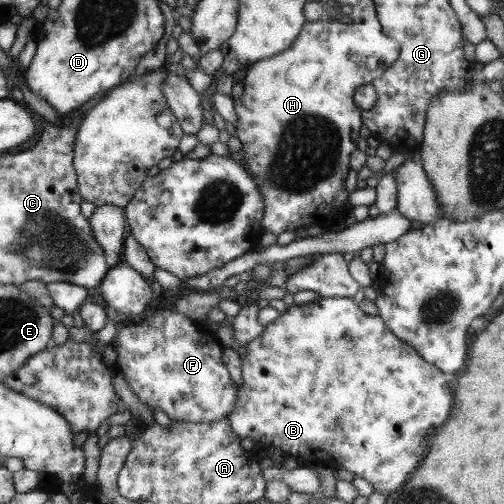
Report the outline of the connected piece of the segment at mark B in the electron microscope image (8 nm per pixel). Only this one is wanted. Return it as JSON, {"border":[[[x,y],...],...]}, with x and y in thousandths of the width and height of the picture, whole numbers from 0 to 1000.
{"border":[[[629,589],[623,597],[599,605],[579,605],[563,615],[518,657],[518,663],[498,675],[486,687],[486,708],[476,712],[480,730],[478,762],[470,766],[472,784],[466,786],[464,810],[458,810],[450,833],[456,847],[474,867],[498,869],[506,881],[522,885],[522,865],[526,865],[526,885],[538,885],[562,905],[579,907],[591,917],[591,925],[615,927],[623,921],[655,927],[657,931],[679,931],[698,937],[702,946],[722,948],[736,960],[740,978],[756,978],[764,988],[780,990],[796,970],[808,944],[823,933],[823,925],[833,921],[841,909],[851,869],[885,837],[891,825],[891,802],[895,802],[895,770],[875,742],[875,734],[863,724],[847,720],[829,704],[829,696],[819,692],[804,677],[790,671],[766,649],[766,641],[752,625],[728,625],[720,621],[700,591]]]}

